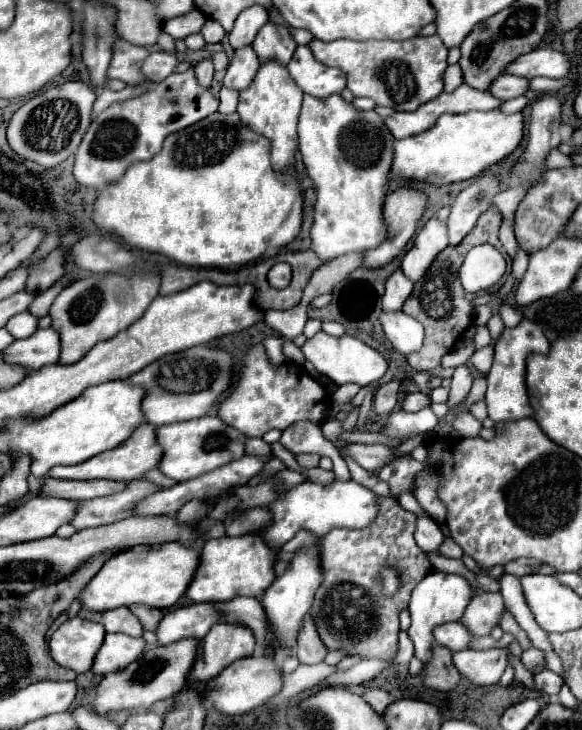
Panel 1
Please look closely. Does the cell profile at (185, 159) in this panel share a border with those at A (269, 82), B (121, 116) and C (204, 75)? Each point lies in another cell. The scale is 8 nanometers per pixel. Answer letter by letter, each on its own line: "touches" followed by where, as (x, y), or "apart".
A: touches (266, 139)
B: touches (160, 148)
C: apart

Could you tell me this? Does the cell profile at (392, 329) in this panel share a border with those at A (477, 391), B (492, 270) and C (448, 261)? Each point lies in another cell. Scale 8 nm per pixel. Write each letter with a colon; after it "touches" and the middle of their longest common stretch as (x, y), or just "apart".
A: apart
B: apart
C: touches (423, 329)

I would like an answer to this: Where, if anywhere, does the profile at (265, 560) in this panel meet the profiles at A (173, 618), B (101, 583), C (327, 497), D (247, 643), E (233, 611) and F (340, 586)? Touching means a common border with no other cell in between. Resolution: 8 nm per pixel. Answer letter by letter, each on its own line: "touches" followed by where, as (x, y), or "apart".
A: touches (202, 602)
B: touches (195, 573)
C: touches (268, 543)
D: apart
E: touches (237, 596)
F: apart

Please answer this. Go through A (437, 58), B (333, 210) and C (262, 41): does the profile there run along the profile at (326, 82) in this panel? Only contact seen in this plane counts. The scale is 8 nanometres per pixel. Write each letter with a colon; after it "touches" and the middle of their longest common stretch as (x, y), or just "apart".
A: touches (328, 65)
B: touches (320, 97)
C: touches (292, 55)

